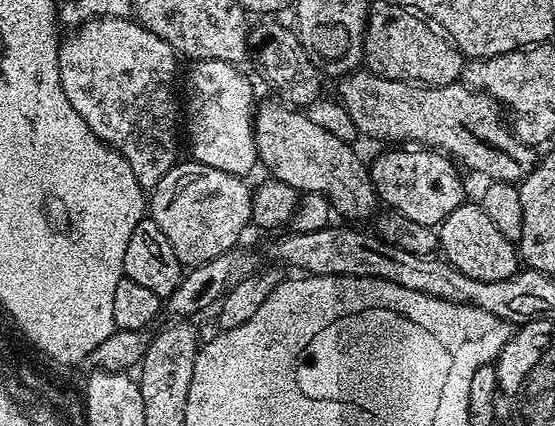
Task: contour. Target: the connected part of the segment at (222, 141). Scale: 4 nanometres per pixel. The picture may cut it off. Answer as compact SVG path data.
M195 61L188 72L186 86L188 98L186 100L187 116L186 128L190 144L191 159L208 167L218 168L219 171L230 172L231 175L245 177L257 165L256 137L254 125L254 101L252 102L252 86L249 80L231 62Z

